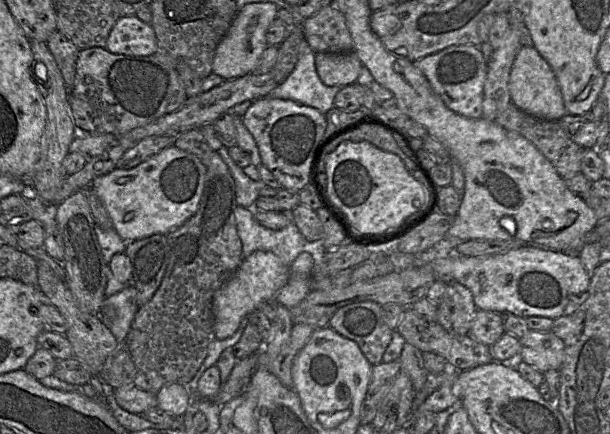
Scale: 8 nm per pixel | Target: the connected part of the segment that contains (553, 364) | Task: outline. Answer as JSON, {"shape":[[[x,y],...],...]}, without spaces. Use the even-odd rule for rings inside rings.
{"shape":[[[529,330],[520,338],[520,360],[545,373],[558,370],[564,359],[564,342],[553,332]]]}

